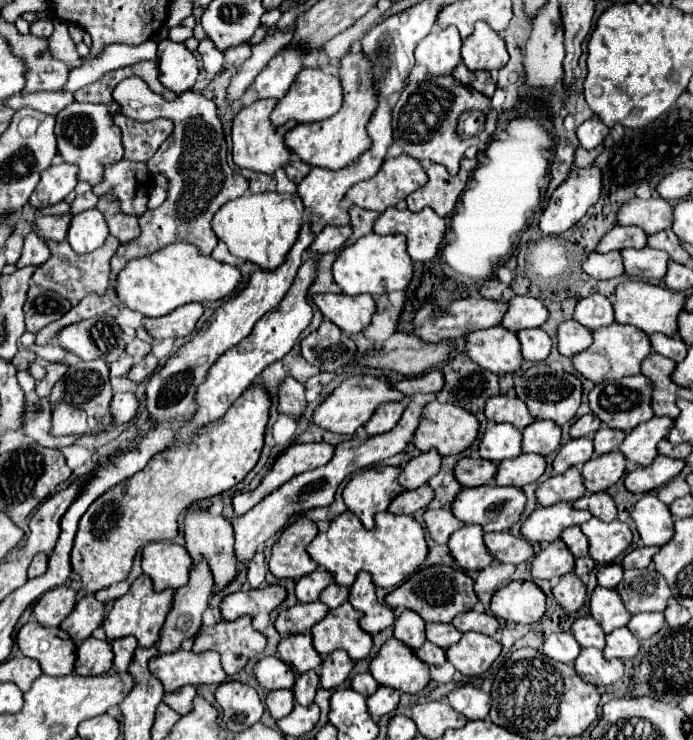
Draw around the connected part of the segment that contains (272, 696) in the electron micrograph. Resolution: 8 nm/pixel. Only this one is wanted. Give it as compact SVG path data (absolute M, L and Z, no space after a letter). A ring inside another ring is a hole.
M277 689L277 691L271 691L267 695L265 703L267 703L267 709L269 709L271 717L275 721L279 721L279 719L287 717L293 711L295 697L293 697L293 691L291 689Z

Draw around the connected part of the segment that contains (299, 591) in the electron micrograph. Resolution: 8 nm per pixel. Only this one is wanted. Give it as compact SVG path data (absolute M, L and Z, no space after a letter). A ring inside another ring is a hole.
M319 567L315 573L309 573L297 581L295 595L301 603L311 603L311 601L317 601L321 591L331 583L333 583L333 575L323 567Z

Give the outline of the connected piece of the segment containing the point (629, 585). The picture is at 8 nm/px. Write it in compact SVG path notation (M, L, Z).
M655 565L645 569L625 571L619 587L615 587L621 595L627 611L631 615L645 611L665 611L671 595L671 589L663 575L655 571Z

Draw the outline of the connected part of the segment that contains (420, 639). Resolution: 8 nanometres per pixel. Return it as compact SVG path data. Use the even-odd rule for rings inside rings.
M405 609L395 621L395 637L411 649L419 649L425 643L425 621L415 613Z

